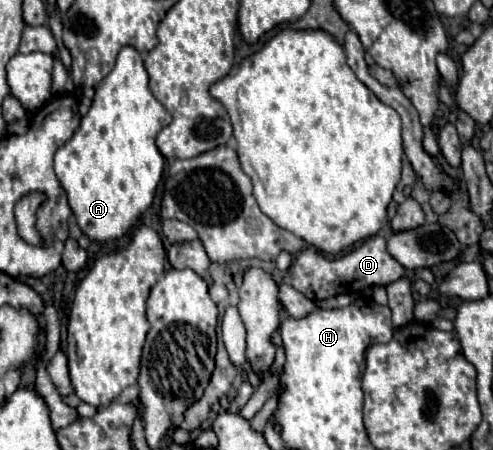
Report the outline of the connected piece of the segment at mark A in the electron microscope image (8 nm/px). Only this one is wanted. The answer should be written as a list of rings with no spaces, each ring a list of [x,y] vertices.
[[[131,46],[121,48],[115,68],[111,70],[107,78],[103,78],[103,82],[95,90],[93,104],[89,112],[81,118],[79,130],[55,154],[55,172],[57,172],[61,186],[67,192],[77,226],[89,240],[99,242],[99,244],[113,242],[113,240],[117,242],[125,238],[137,226],[137,220],[141,218],[141,214],[153,204],[155,188],[163,176],[165,160],[155,146],[155,136],[165,126],[171,124],[171,116],[155,100],[147,82],[149,78],[143,66],[143,56]]]

